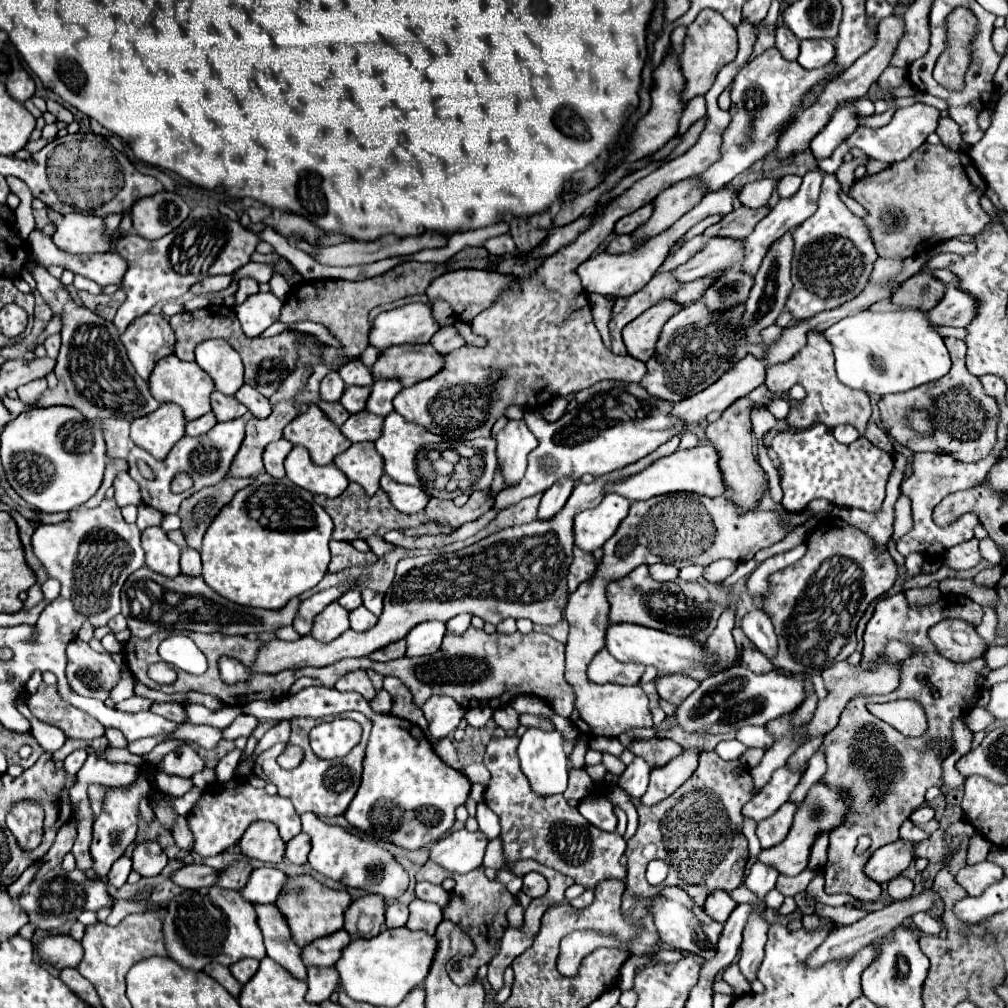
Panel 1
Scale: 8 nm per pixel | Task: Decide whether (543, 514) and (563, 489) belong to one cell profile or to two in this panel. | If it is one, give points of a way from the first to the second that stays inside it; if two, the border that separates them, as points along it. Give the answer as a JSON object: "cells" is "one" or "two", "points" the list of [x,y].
{"cells":"one","points":[[556,506]]}

